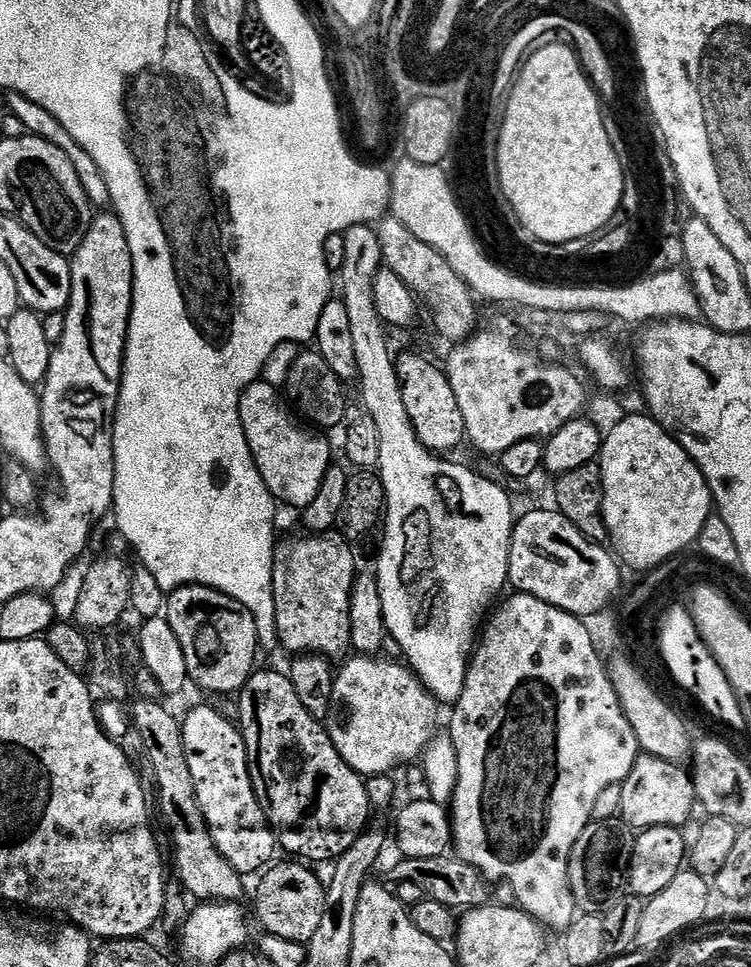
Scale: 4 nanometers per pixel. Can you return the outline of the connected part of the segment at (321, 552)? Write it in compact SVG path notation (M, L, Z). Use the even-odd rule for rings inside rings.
M335 530L331 532L321 532L319 534L304 534L301 540L292 540L289 544L281 543L277 547L272 559L272 593L274 594L274 614L276 615L276 638L281 649L292 652L291 654L311 654L322 656L329 661L336 662L339 656L347 657L352 647L351 626L350 626L350 598L352 583L358 573L356 567L356 556L352 553L353 545L344 539L344 535Z

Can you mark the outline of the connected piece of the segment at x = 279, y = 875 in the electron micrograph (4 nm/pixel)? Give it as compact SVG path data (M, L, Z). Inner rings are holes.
M273 863L259 877L261 880L256 888L256 916L267 935L307 946L321 923L326 884L308 869L311 867L307 863L288 863L292 864Z

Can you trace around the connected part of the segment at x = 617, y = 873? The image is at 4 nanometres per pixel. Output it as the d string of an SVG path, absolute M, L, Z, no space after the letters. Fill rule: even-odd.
M623 819L593 820L582 830L568 863L568 884L577 909L584 914L603 914L625 891L634 843L633 829Z

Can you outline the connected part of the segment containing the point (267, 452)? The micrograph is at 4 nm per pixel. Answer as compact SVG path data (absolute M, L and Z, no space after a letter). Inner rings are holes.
M255 380L240 395L242 430L246 434L250 454L258 466L258 474L262 474L262 482L266 482L270 494L281 505L289 504L296 510L302 510L310 506L318 495L318 486L322 486L322 478L326 478L326 470L334 460L332 448L322 437L315 436L320 434L309 430L303 423L296 424L297 417L290 411L281 389L279 392L266 380Z

